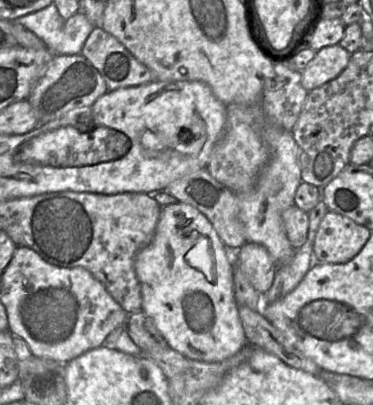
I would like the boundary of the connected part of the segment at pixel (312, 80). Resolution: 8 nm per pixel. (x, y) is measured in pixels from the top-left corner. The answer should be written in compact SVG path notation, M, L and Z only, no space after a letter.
M339 44L320 49L301 72L302 87L309 92L335 79L346 68L350 55Z

